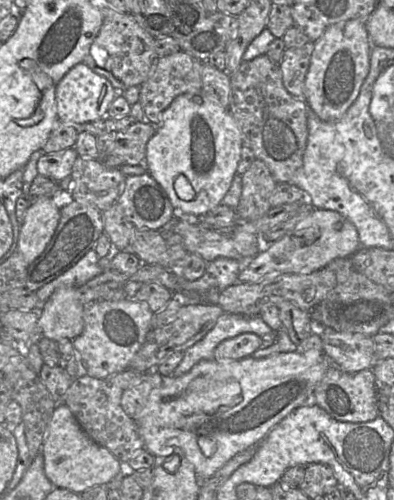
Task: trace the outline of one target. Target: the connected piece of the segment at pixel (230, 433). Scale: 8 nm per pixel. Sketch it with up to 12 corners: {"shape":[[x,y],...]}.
{"shape":[[323,351],[201,360],[164,378],[144,449],[200,482],[323,379]]}

